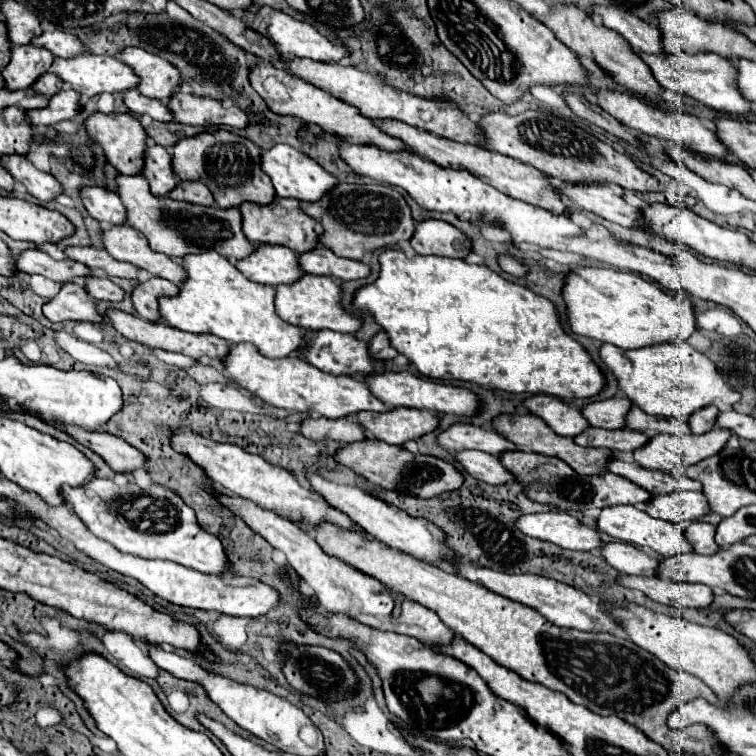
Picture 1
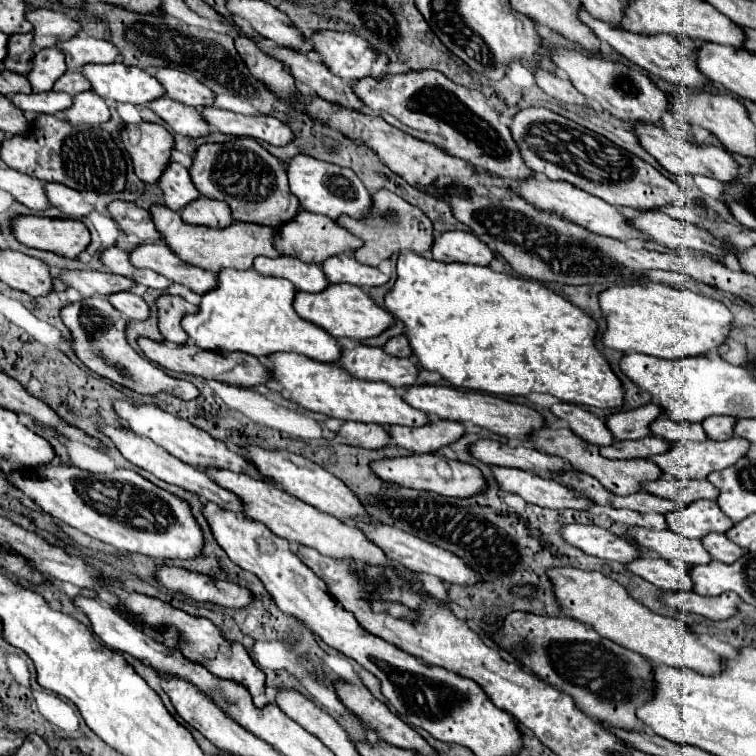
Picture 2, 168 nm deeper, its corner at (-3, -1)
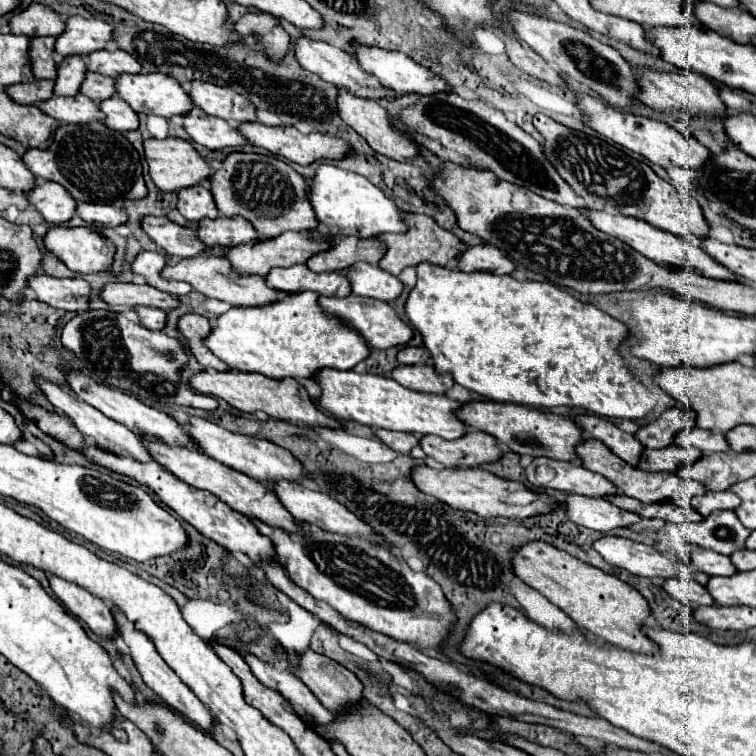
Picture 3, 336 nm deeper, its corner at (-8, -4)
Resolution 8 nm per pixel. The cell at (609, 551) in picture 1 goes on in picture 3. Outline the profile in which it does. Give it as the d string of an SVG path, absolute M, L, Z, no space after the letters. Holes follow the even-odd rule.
M664 580L664 590L678 598L682 604L694 604L694 606L714 606L714 598L708 594L704 586L700 586L694 580Z

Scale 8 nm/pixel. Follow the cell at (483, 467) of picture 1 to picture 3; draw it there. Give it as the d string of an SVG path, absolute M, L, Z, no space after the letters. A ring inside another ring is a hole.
M568 494L566 512L570 520L574 520L576 524L590 530L604 532L604 534L614 528L630 528L642 520L640 516L632 512L616 508L608 500L588 498L588 496L578 496L578 494Z

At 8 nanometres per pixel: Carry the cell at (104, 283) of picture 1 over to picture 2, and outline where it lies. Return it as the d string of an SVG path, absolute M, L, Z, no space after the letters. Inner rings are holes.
M131 291L111 293L111 295L107 297L107 301L109 301L123 317L127 317L127 319L137 319L137 321L141 321L141 319L147 319L147 317L149 317L149 307L147 307L147 303L145 303L141 297L133 295Z

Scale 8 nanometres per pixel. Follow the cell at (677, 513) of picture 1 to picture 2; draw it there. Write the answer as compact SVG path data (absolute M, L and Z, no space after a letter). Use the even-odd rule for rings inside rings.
M693 501L687 507L665 513L665 521L669 529L689 539L701 539L711 531L725 533L733 527L733 521L725 517L715 501Z

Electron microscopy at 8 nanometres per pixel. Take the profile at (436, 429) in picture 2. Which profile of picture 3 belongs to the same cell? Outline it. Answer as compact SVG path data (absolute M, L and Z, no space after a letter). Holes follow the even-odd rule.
M470 430L458 440L440 440L440 436L422 436L420 446L436 462L452 468L470 468L490 464L502 458L498 440L486 432Z

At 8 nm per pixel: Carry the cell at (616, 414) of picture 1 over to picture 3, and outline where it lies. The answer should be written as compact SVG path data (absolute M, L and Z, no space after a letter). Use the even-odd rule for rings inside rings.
M674 406L666 410L656 422L640 428L636 432L636 438L650 450L666 448L670 442L674 442L674 436L682 430L688 430L696 426L696 414L682 406Z

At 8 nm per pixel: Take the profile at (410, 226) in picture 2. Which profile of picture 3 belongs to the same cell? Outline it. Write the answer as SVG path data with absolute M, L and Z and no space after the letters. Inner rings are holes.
M404 214L404 220L408 224L408 232L406 234L382 234L382 236L378 236L388 246L386 256L382 258L382 262L378 262L378 266L382 270L398 276L404 268L418 266L422 262L436 264L436 266L448 266L448 262L458 260L458 256L462 254L462 242L452 232L440 228L430 216Z

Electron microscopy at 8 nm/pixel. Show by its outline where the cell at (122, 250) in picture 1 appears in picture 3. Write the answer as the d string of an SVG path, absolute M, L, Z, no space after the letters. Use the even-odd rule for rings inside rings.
M194 256L194 258L184 258L176 264L168 264L162 272L164 278L172 278L172 280L182 280L188 282L194 290L198 290L200 294L208 296L208 298L216 298L222 302L228 302L230 306L266 306L272 304L274 300L280 300L282 294L268 288L266 280L262 276L250 276L250 274L238 274L234 272L230 260L222 258L222 256Z

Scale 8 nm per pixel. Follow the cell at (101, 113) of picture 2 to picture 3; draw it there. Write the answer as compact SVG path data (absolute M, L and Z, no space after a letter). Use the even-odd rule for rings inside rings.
M112 96L104 102L100 102L100 108L106 114L104 124L112 130L130 132L130 130L136 130L138 124L140 124L138 114L120 96Z

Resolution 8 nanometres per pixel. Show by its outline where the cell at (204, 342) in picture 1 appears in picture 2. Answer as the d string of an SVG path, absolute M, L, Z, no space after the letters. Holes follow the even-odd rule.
M139 337L137 339L141 351L155 363L173 369L173 371L181 371L181 373L189 373L189 375L201 375L205 379L217 379L229 385L245 385L245 387L253 387L259 383L267 383L269 381L269 371L267 367L253 355L247 353L209 353L205 349L197 349L195 345L173 345L165 339L161 341L153 341L149 337Z

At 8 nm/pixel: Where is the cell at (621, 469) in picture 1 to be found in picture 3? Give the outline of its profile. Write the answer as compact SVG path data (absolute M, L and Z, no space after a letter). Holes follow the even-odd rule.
M724 490L724 492L708 492L704 496L692 498L692 506L704 518L710 512L714 512L714 510L732 510L732 508L738 508L738 504L742 504L742 500L738 500L738 496L734 496L734 492L730 492L730 490Z

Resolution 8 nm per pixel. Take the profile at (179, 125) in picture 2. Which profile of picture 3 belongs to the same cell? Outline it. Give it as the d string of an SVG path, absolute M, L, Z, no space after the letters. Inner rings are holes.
M198 106L184 116L184 128L196 144L202 144L210 150L222 150L222 148L248 144L248 140L238 132L236 126L232 126L230 122L222 118L202 112L202 108Z

